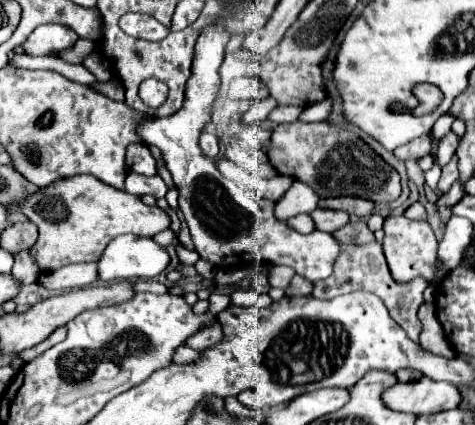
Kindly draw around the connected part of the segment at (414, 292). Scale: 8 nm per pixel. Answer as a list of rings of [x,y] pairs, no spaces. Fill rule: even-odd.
[[[372,241],[368,245],[352,245],[352,243],[340,243],[340,257],[336,259],[334,263],[334,273],[324,279],[324,281],[316,281],[314,283],[314,291],[312,295],[318,297],[318,299],[332,299],[332,297],[338,297],[338,295],[346,295],[346,293],[354,293],[354,291],[368,291],[368,293],[376,293],[390,317],[396,319],[396,323],[406,331],[408,339],[410,341],[416,341],[416,345],[420,343],[418,341],[418,335],[422,331],[422,323],[418,321],[416,313],[418,313],[418,307],[424,303],[422,299],[422,291],[426,289],[426,281],[422,277],[416,277],[412,279],[410,283],[402,285],[402,283],[396,283],[388,271],[388,265],[386,265],[386,257],[382,253],[382,245]]]

